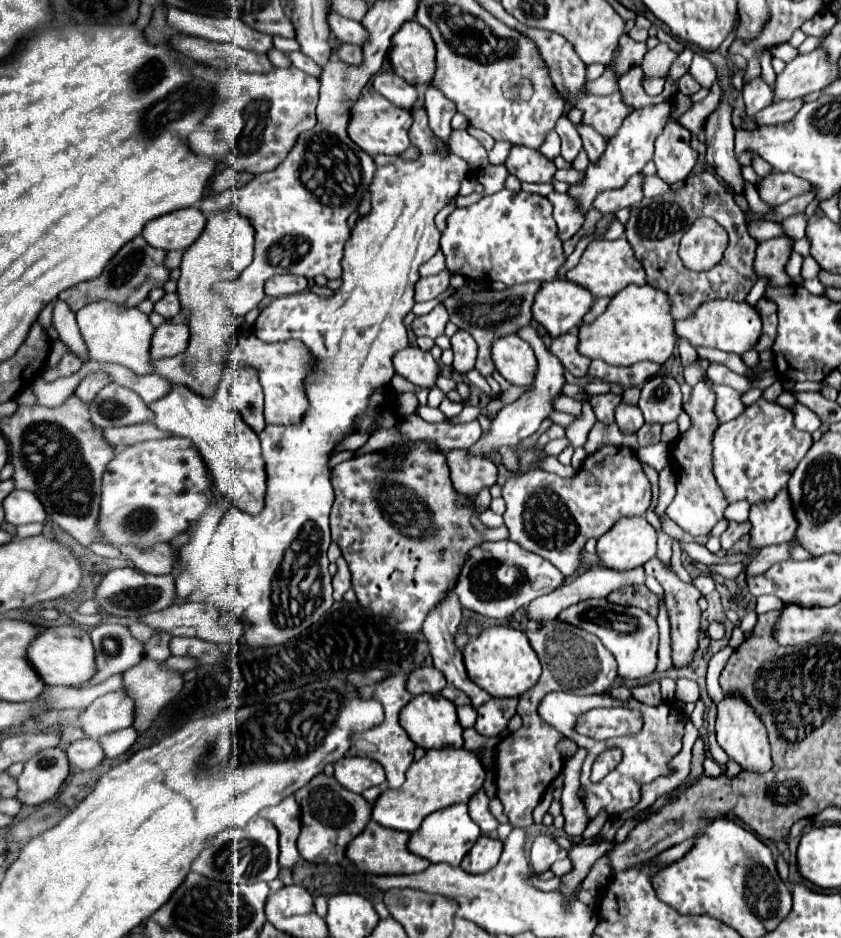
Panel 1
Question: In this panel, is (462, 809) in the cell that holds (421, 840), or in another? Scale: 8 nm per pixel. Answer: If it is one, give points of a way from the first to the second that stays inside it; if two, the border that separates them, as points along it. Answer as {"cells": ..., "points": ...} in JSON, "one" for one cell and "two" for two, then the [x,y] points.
{"cells":"one","points":[[441,825]]}

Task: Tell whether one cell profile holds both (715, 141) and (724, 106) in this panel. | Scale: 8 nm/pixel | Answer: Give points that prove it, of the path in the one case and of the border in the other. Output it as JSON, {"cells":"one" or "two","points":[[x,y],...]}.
{"cells":"one","points":[[719,139]]}

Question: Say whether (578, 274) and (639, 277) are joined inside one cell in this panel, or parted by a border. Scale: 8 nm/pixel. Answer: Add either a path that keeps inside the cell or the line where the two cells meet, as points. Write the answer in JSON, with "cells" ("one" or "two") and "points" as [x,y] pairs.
{"cells":"one","points":[[581,272],[608,275]]}

